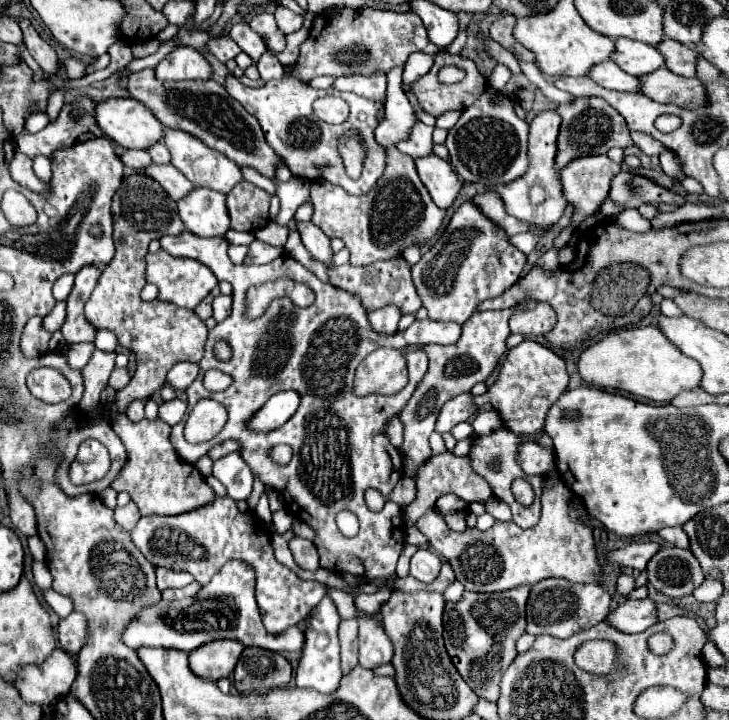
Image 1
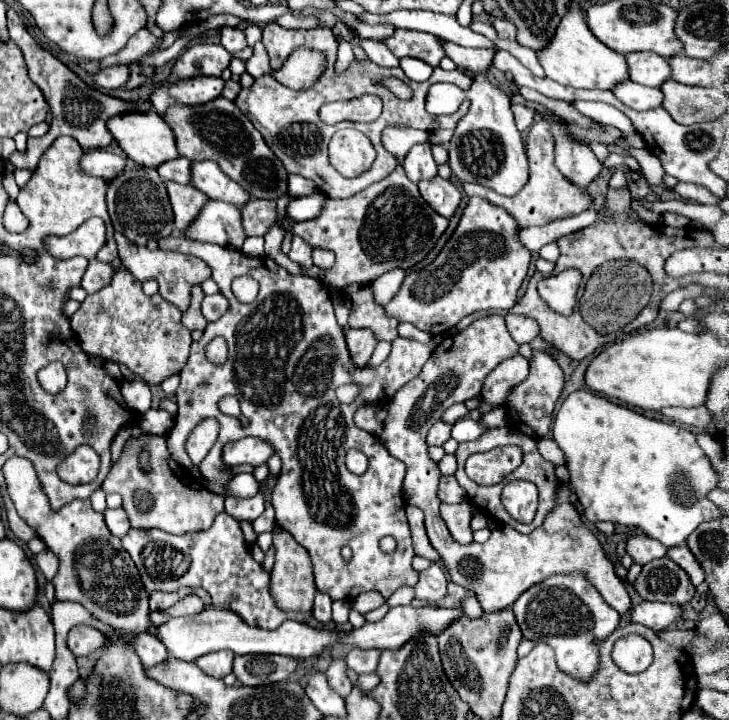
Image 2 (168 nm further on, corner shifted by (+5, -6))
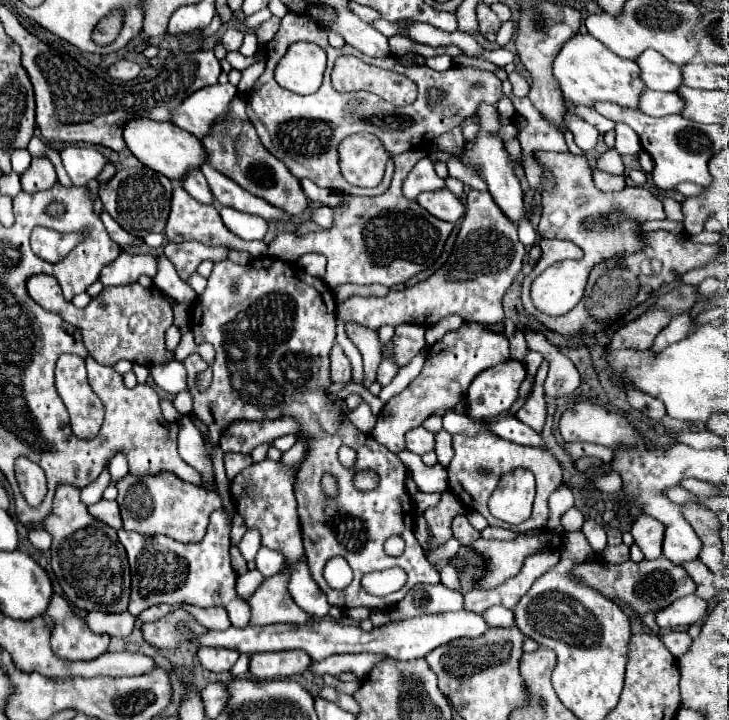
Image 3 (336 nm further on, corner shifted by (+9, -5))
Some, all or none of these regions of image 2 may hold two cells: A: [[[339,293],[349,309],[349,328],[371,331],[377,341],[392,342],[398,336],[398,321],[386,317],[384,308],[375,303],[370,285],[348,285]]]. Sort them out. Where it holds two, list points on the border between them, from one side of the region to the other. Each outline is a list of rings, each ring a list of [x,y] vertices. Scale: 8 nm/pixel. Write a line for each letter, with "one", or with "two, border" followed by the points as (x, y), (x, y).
A: one

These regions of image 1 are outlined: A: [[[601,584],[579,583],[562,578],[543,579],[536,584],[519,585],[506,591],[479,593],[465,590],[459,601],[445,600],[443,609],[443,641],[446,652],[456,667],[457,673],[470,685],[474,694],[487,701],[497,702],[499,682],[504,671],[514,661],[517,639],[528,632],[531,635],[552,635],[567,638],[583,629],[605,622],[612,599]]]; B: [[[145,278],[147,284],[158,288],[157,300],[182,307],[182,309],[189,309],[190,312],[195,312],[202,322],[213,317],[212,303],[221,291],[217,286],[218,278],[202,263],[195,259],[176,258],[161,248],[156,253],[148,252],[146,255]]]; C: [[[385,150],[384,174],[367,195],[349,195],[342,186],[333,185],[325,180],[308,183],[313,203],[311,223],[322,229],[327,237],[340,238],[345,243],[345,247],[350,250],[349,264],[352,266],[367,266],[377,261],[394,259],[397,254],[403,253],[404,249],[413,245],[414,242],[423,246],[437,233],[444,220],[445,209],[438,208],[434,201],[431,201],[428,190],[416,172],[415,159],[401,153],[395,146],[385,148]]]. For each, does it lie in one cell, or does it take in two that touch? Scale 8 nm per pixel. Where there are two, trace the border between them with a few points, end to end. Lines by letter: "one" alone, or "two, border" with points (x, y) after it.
A: two, border (531, 586), (524, 607), (525, 631)
B: two, border (216, 285), (197, 305), (194, 309), (195, 311)
C: one

